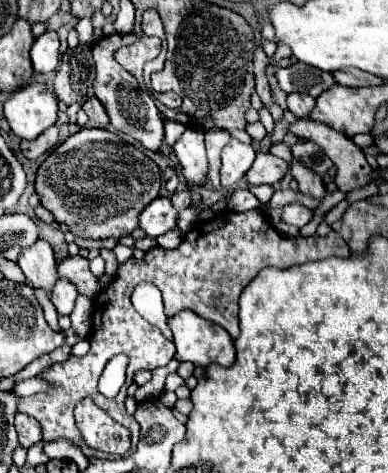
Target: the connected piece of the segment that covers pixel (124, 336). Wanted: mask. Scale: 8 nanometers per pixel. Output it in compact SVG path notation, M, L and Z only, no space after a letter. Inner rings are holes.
M258 210L252 212L230 212L220 214L214 220L196 224L182 240L182 244L176 250L164 250L160 246L146 252L142 260L130 258L118 268L118 276L114 276L114 282L106 292L102 292L96 298L94 306L94 326L92 326L92 338L90 338L90 352L86 356L70 356L68 362L54 364L50 370L42 372L40 376L50 380L54 384L54 392L42 394L42 396L26 396L22 398L20 412L26 412L34 416L42 426L42 440L52 442L58 438L64 438L72 444L76 444L74 434L74 406L80 398L94 400L96 406L100 406L110 418L114 418L118 424L124 424L124 428L132 434L132 450L138 442L140 426L138 422L126 412L124 401L126 390L132 384L132 378L138 370L154 370L158 366L166 366L174 358L176 347L156 327L148 324L132 306L130 296L134 292L134 286L140 282L152 282L160 288L164 296L164 308L166 314L174 316L182 310L192 310L194 314L216 322L222 326L234 340L240 334L238 328L238 296L242 294L244 286L258 274L258 270L274 266L274 268L290 268L306 262L324 260L330 256L350 256L350 248L344 242L344 238L338 232L330 232L328 236L310 236L310 238L284 238L280 236L268 216L262 216ZM126 352L130 356L128 364L128 378L126 386L118 392L116 398L106 398L98 392L98 378L106 366L106 362L118 354Z

